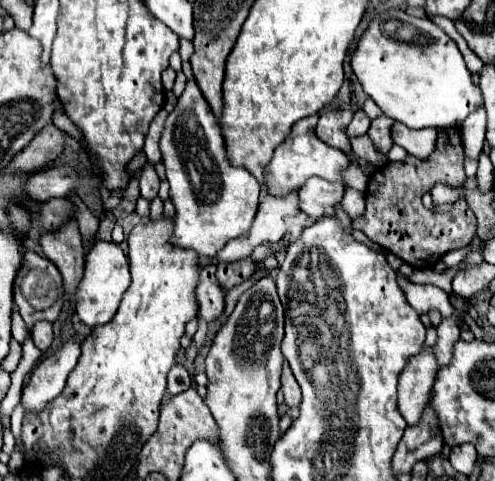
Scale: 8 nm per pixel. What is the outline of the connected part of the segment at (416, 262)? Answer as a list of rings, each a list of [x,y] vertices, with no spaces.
[[[438,130],[440,142],[436,152],[428,160],[416,160],[408,156],[404,162],[388,162],[380,168],[366,190],[366,214],[352,222],[352,228],[362,230],[372,242],[380,244],[388,252],[402,258],[412,268],[434,268],[444,254],[470,244],[476,232],[476,216],[468,210],[464,196],[460,196],[452,210],[438,214],[422,206],[422,196],[432,190],[434,184],[446,182],[460,188],[466,180],[464,174],[464,150],[458,130]]]

